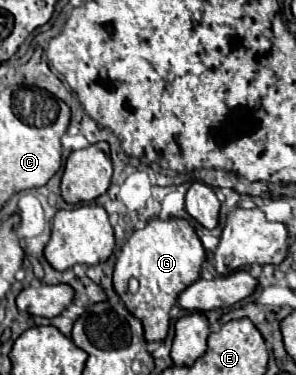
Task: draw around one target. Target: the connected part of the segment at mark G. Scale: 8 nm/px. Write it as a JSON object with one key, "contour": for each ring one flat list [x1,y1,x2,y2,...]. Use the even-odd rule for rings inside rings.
{"contour":[[159,217,151,219,143,229,135,231,123,245,113,273,113,285,127,309,141,319,145,327,147,341,163,341,169,331,169,311,175,305,179,293,199,279,201,265,205,261,205,249,195,233,195,229,183,219,163,221],[135,277,141,287,137,293,129,293,127,281]]}

